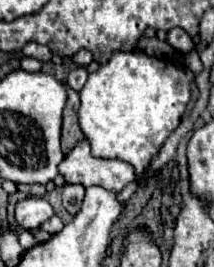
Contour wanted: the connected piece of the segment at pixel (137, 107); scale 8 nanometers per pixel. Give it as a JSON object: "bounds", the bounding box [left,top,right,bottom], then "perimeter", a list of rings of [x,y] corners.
{"bounds":[78,51,190,201],"perimeter":[[[118,51],[108,63],[88,75],[88,81],[80,91],[78,123],[92,147],[92,155],[122,159],[135,169],[135,180],[118,193],[119,201],[128,201],[136,191],[134,183],[139,183],[150,159],[158,153],[166,137],[178,127],[190,97],[190,79],[180,65],[168,65],[140,51]]]}

